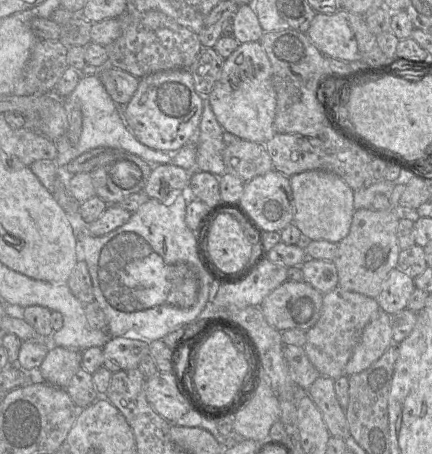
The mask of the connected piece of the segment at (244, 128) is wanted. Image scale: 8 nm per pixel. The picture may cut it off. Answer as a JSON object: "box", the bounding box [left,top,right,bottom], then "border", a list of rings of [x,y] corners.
{"box":[208,41,276,144],"border":[[[259,41],[240,43],[225,59],[208,101],[223,130],[240,139],[265,144],[276,134],[276,93],[271,63]]]}

